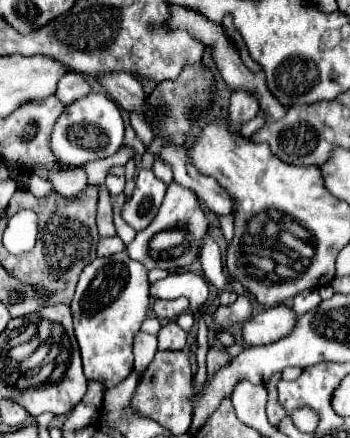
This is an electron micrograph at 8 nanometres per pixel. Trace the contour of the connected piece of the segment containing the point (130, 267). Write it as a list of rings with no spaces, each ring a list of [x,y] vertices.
[[[127,251],[115,253],[111,257],[97,257],[93,263],[89,263],[77,283],[75,297],[71,303],[71,315],[73,315],[73,327],[75,327],[75,337],[79,341],[81,357],[83,357],[83,369],[87,379],[103,381],[107,389],[115,387],[121,383],[131,371],[133,371],[133,337],[141,329],[143,319],[147,317],[151,303],[149,295],[149,281],[147,281],[147,269],[145,265],[129,259]]]

